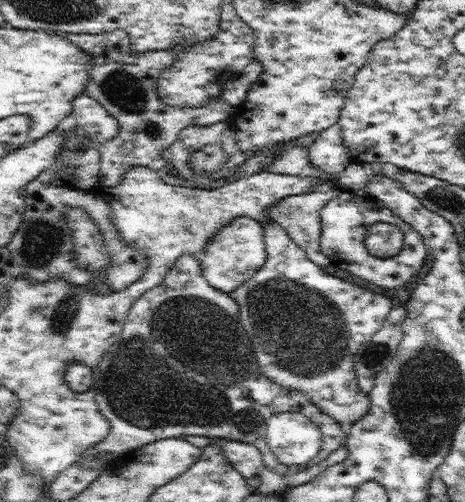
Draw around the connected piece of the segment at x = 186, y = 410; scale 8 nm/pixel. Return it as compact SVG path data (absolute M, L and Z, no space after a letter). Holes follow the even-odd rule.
M183 255L173 267L165 273L159 289L151 289L135 301L131 307L127 321L123 325L121 339L115 341L107 353L101 357L97 367L95 381L95 401L99 411L111 423L111 433L99 443L81 453L81 465L99 471L107 461L115 461L125 453L133 453L143 445L149 445L159 439L181 439L181 437L209 437L209 439L225 439L225 441L243 441L255 445L263 457L263 463L279 475L295 475L313 467L315 463L329 457L333 451L343 447L345 433L339 423L323 413L313 401L309 401L301 391L289 391L283 385L265 377L259 369L255 349L239 323L239 313L235 301L211 285L201 277L199 257ZM273 413L303 413L309 417L323 437L321 451L309 461L309 465L287 467L279 463L277 455L269 449L265 439L267 419Z

